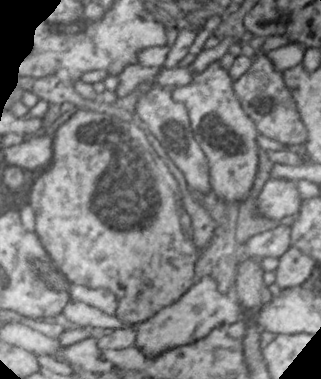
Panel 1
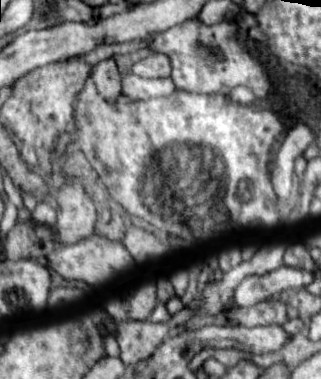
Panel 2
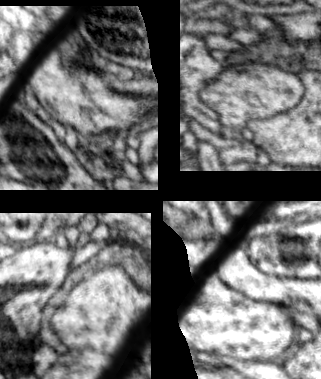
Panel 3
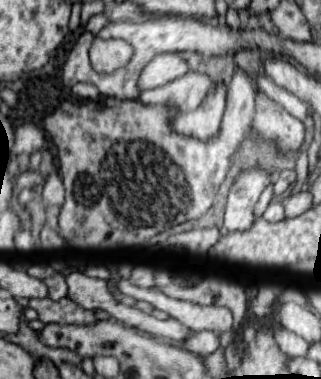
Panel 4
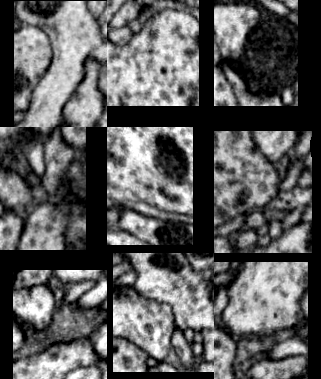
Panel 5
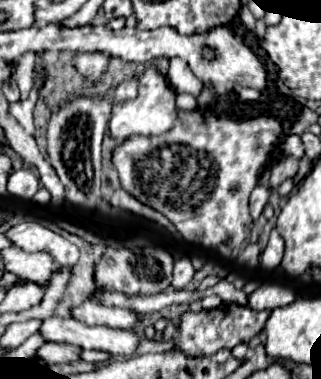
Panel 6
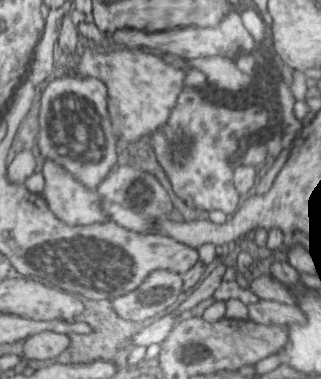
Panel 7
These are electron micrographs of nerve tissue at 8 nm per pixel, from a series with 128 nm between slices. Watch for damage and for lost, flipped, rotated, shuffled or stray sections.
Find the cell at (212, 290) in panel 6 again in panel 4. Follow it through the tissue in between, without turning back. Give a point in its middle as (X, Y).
(57, 289)

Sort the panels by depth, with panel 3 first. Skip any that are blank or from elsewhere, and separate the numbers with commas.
3, 5, 1, 2, 4, 6, 7

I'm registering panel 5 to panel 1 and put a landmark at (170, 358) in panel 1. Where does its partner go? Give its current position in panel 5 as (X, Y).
(60, 59)

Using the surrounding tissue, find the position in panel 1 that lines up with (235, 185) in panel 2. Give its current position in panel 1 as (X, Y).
(90, 172)

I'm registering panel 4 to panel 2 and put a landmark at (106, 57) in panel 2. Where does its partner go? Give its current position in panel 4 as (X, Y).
(225, 54)

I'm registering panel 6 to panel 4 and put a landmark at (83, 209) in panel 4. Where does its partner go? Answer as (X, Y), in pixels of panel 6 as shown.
(237, 207)

